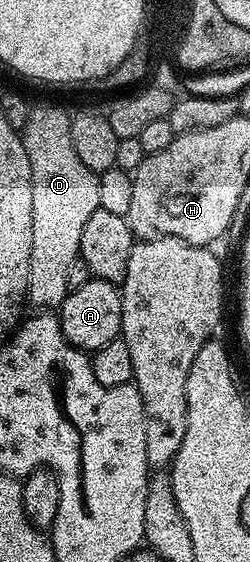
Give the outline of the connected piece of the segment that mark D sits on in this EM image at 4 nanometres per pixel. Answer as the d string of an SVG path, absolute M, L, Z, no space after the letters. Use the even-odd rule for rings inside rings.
M58 105L33 106L26 125L20 131L22 142L28 151L28 163L32 167L32 259L28 267L26 295L29 304L34 304L33 308L38 311L54 311L64 303L66 294L70 292L68 267L72 264L72 259L79 257L84 223L100 203L99 174L80 163L80 155L76 155L76 147L72 147L70 119L71 114L65 113Z

